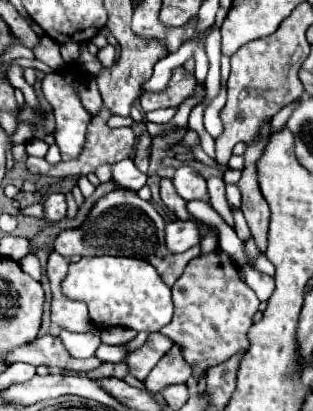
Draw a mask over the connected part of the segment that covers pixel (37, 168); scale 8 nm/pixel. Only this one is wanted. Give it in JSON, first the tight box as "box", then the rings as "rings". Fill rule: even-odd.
{"box":[26,108,134,178],"rings":[[[102,108],[102,112],[92,118],[92,124],[86,130],[86,146],[82,148],[82,154],[74,160],[68,162],[58,162],[58,164],[48,164],[44,158],[34,158],[30,156],[26,166],[32,174],[42,174],[42,176],[52,176],[52,178],[68,178],[68,176],[86,176],[90,172],[94,172],[100,164],[112,164],[112,162],[120,162],[124,158],[130,156],[132,148],[134,148],[134,134],[130,128],[108,128],[106,120],[110,118],[110,114]]]}

